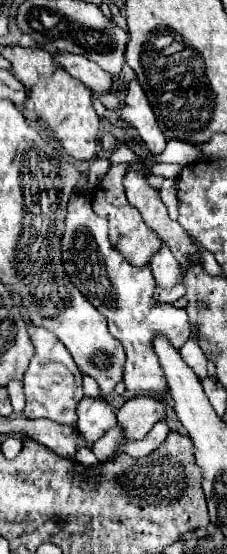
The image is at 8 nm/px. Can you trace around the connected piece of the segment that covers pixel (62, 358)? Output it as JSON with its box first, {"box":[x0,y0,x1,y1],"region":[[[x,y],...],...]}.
{"box":[24,324,84,424],"region":[[[28,324],[28,334],[34,344],[34,358],[24,374],[24,394],[26,394],[26,408],[24,416],[30,420],[48,418],[58,424],[76,424],[76,404],[84,398],[82,392],[82,374],[76,368],[70,352],[56,340],[56,336],[44,328],[36,328]]]}

